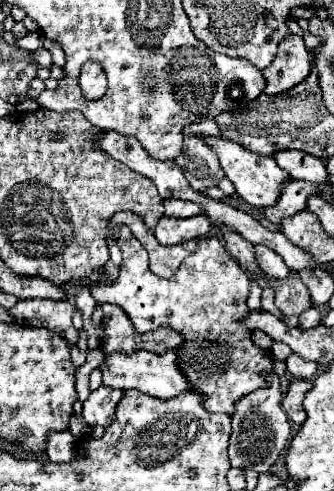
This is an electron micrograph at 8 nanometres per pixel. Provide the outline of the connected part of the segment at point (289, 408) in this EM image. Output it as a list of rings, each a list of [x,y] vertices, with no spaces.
[[[295,379],[289,389],[287,389],[287,395],[283,399],[283,409],[285,413],[291,417],[291,421],[295,423],[303,423],[303,395],[311,389],[311,381],[305,381],[305,379]]]

